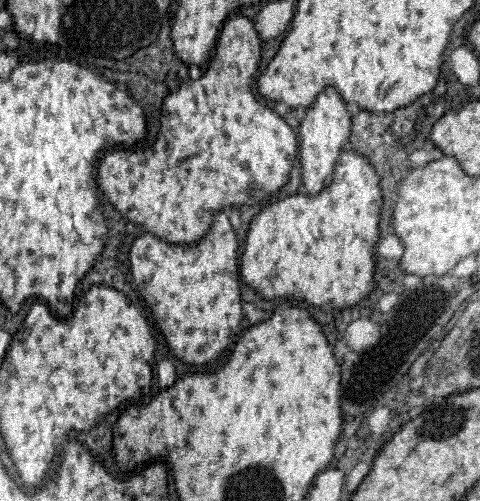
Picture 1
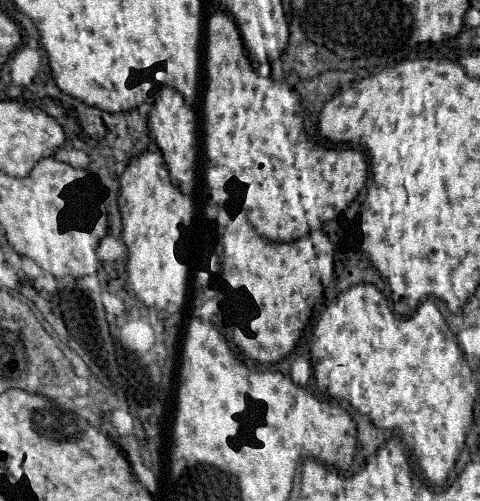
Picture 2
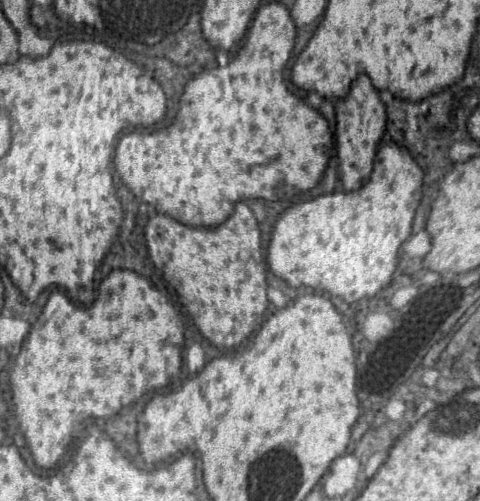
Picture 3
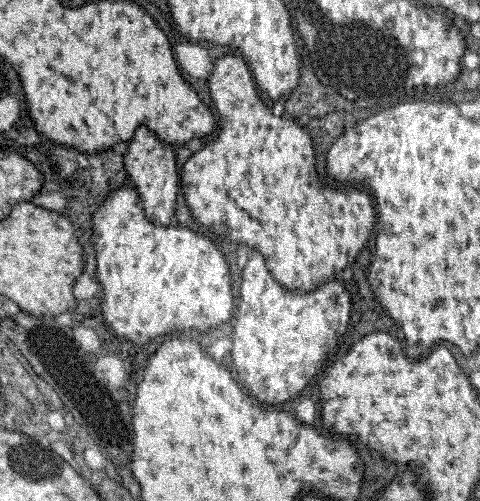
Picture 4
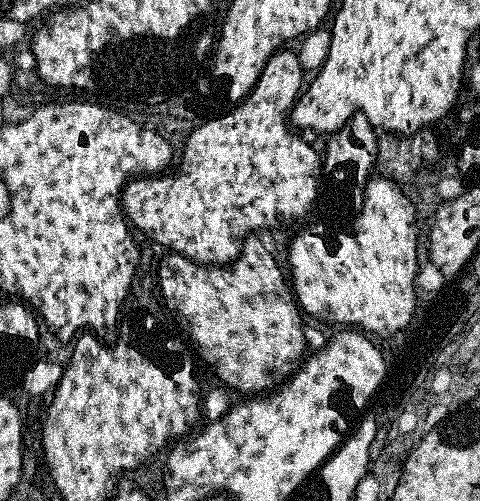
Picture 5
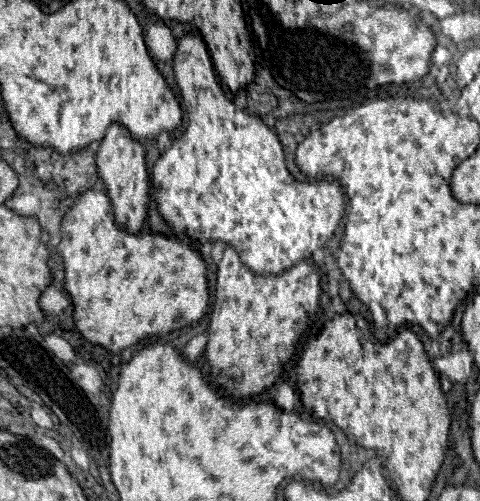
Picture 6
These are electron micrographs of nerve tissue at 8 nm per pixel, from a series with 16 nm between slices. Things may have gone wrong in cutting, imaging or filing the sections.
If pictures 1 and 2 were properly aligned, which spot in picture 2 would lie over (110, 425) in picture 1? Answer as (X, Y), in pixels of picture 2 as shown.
(357, 424)

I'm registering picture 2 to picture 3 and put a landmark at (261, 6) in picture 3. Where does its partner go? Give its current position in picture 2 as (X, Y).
(230, 15)

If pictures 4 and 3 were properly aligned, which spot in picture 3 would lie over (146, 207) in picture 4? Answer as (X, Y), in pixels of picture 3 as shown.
(369, 167)

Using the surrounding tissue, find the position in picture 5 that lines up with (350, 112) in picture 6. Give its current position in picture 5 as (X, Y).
(111, 113)

